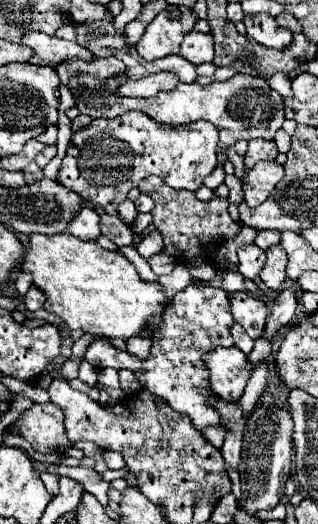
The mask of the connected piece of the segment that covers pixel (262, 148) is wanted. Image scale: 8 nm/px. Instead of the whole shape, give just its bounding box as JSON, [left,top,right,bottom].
[245,139,277,175]

